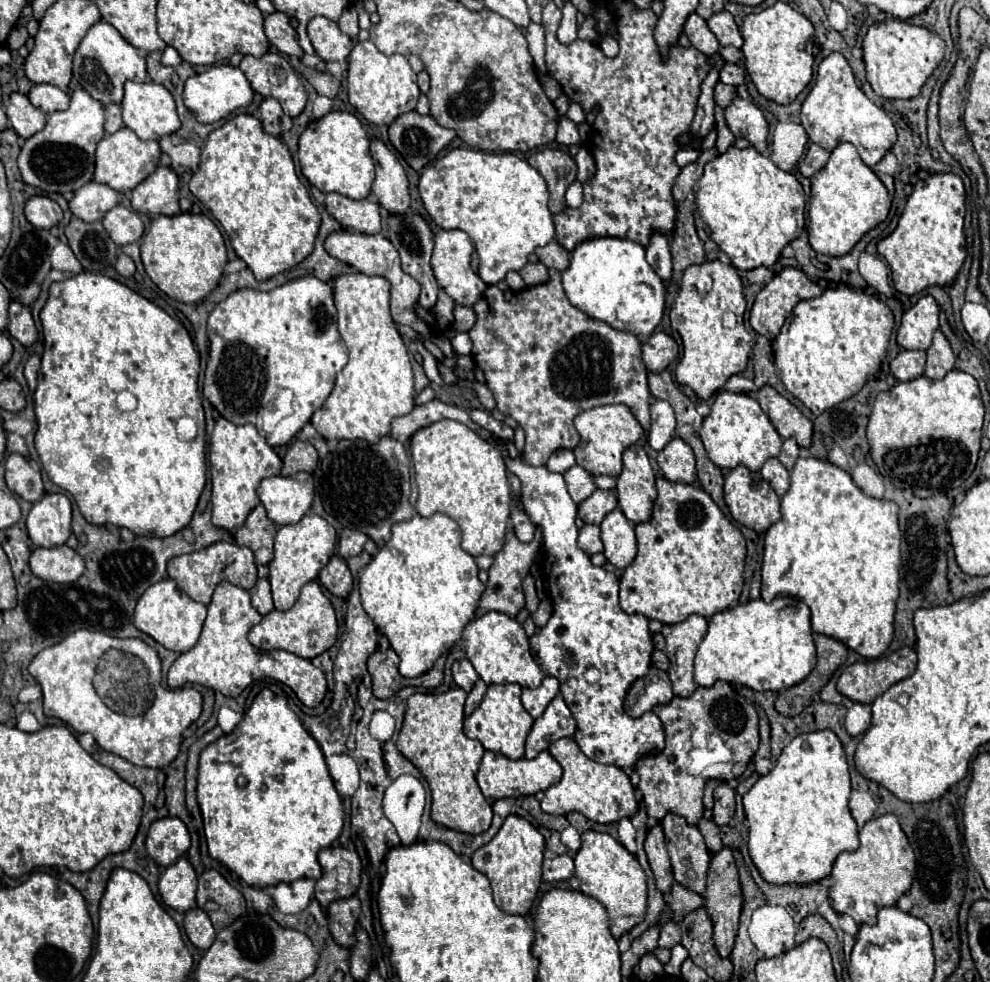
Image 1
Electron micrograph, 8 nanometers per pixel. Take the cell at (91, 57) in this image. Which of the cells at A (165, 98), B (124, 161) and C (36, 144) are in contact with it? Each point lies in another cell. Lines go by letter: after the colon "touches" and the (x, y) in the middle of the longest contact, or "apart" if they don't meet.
A: touches (128, 80)
B: apart
C: touches (92, 96)

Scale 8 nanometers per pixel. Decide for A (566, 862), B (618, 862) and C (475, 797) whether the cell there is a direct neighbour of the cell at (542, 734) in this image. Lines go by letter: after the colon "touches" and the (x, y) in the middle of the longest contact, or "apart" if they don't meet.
A: apart
B: apart
C: apart

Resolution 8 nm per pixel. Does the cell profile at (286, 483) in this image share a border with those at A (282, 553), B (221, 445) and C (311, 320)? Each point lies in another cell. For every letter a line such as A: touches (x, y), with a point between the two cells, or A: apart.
A: touches (297, 521)
B: touches (259, 485)
C: apart

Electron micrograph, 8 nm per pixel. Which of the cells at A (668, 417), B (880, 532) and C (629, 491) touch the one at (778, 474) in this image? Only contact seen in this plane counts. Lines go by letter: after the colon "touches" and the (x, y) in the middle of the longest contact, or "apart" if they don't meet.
A: apart
B: touches (789, 485)
C: apart

